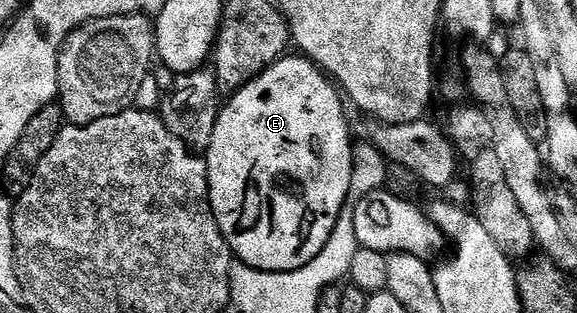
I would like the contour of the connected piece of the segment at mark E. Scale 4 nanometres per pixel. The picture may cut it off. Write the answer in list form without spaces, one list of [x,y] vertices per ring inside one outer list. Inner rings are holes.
[[[294,56],[295,58],[280,57],[279,61],[267,67],[262,74],[259,74],[252,82],[247,82],[241,89],[234,91],[227,103],[222,103],[215,119],[215,126],[211,129],[211,139],[205,143],[205,161],[207,163],[207,197],[211,213],[215,215],[215,223],[219,225],[219,230],[223,233],[223,239],[227,241],[227,247],[230,248],[232,255],[242,265],[251,266],[254,270],[264,270],[270,274],[284,274],[293,272],[321,248],[329,240],[333,228],[337,224],[339,215],[344,213],[343,206],[351,194],[351,172],[353,169],[353,141],[347,132],[347,122],[343,112],[343,106],[339,99],[332,96],[333,82],[324,71],[320,70],[314,62],[303,56]]]

